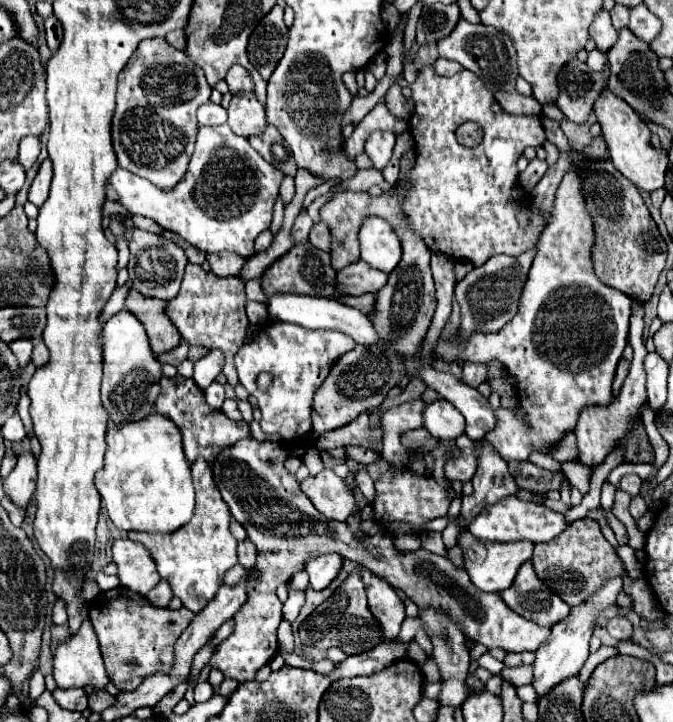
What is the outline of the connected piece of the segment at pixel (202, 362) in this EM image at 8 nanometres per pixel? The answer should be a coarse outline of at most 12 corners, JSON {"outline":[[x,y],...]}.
{"outline":[[209,351],[194,363],[192,378],[207,389],[221,373],[223,353]]}

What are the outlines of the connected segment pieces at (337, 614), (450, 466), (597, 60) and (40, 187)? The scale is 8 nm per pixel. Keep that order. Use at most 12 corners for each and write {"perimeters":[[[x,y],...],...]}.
{"perimeters":[[[359,573],[301,625],[303,645],[363,653],[383,641]],[[459,437],[461,455],[445,465],[449,481],[467,483],[477,471],[475,443]],[[597,49],[589,53],[587,65],[593,71],[605,71],[605,57]],[[45,159],[29,189],[29,201],[41,207],[53,177],[51,159]]]}

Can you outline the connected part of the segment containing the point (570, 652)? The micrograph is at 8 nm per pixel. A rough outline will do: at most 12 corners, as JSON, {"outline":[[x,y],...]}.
{"outline":[[623,579],[571,609],[537,649],[531,687],[547,695],[589,657],[599,613]]}

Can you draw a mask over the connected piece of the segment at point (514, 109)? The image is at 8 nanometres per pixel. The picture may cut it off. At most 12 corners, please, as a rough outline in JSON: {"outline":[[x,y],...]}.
{"outline":[[517,91],[505,95],[497,101],[509,113],[539,115],[541,105],[533,97]]}

